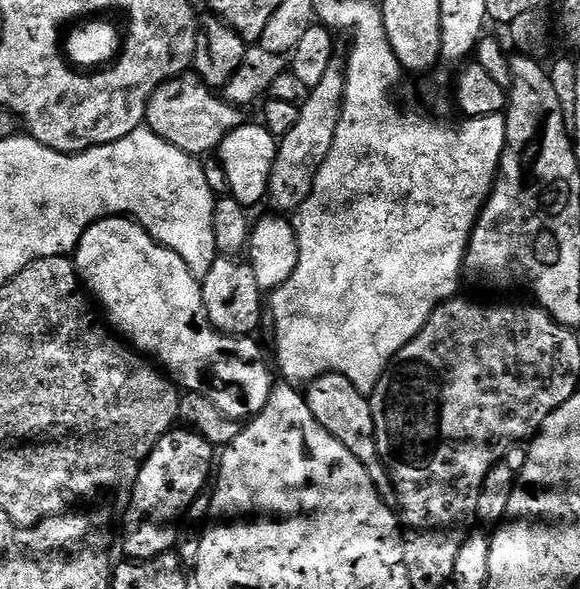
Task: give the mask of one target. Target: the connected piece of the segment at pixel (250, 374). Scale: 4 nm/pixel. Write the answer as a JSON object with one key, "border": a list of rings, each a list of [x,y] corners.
{"border":[[[123,216],[98,220],[86,228],[82,240],[76,245],[74,261],[76,272],[87,293],[95,299],[98,306],[100,301],[101,311],[104,309],[108,313],[107,321],[111,329],[139,353],[159,363],[167,377],[181,391],[206,396],[206,400],[218,407],[218,412],[237,420],[251,420],[269,406],[274,389],[274,370],[269,355],[268,358],[264,355],[264,350],[255,342],[255,337],[225,336],[215,330],[206,316],[200,291],[201,279],[192,275],[186,260],[182,260],[178,252],[156,242],[139,222]]]}

